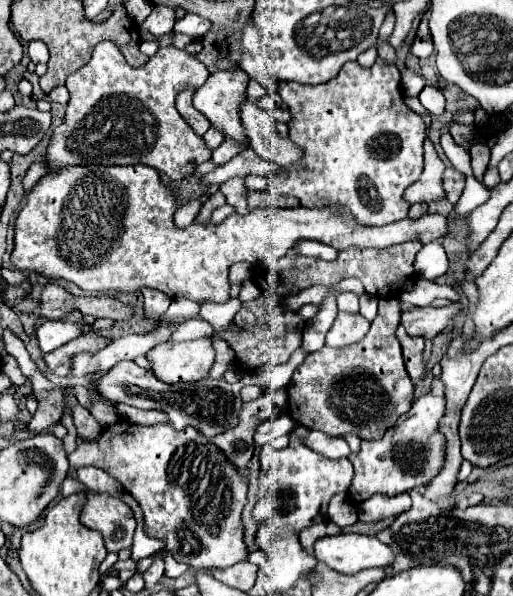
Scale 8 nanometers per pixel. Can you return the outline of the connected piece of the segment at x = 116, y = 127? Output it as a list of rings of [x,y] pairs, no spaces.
[[[99,42],[93,50],[91,60],[73,72],[67,78],[67,90],[71,94],[63,124],[53,130],[51,142],[43,160],[49,166],[49,172],[59,172],[63,166],[79,166],[79,164],[101,164],[101,166],[131,166],[131,164],[147,164],[155,170],[167,174],[173,182],[191,176],[197,164],[203,164],[211,158],[211,150],[205,146],[203,138],[199,138],[189,124],[181,118],[175,108],[175,98],[185,88],[199,88],[209,78],[207,68],[195,60],[189,52],[179,50],[175,46],[159,48],[153,58],[141,68],[133,68],[127,64],[123,54],[113,42]]]

